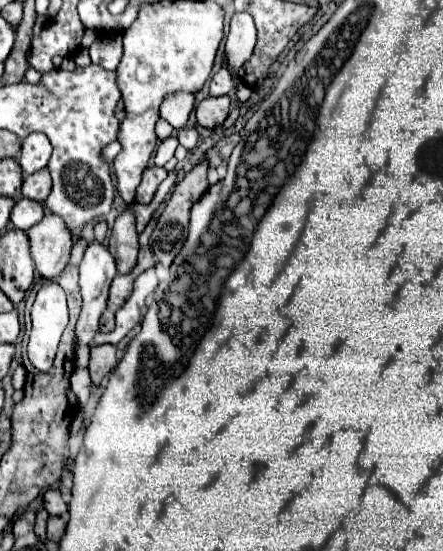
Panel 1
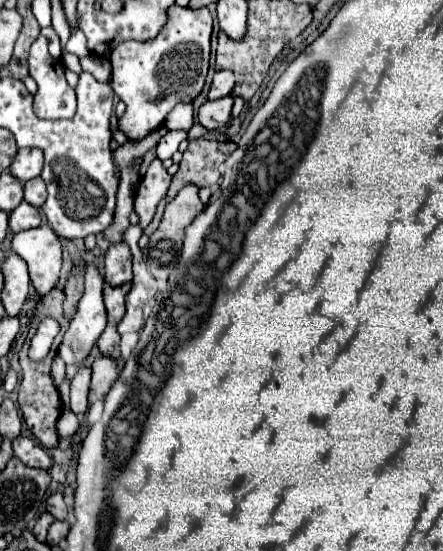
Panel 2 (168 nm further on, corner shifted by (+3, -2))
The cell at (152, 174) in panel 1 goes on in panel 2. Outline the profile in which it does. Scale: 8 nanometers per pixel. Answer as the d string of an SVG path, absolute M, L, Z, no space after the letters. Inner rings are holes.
M154 159L152 165L148 167L146 175L140 181L138 193L134 197L134 211L140 215L140 227L148 227L158 203L166 197L168 187L170 187L172 175L168 175L168 171L164 169L160 159Z

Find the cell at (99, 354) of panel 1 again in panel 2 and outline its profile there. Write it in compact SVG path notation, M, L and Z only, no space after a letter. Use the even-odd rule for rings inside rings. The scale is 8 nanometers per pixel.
M96 357L92 363L92 387L90 387L92 397L104 399L110 387L116 383L116 379L118 379L116 361L108 357Z

